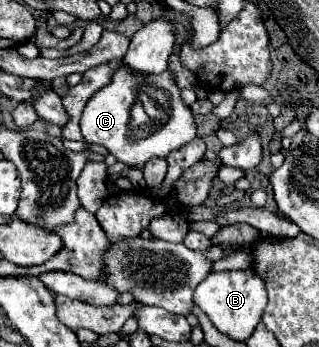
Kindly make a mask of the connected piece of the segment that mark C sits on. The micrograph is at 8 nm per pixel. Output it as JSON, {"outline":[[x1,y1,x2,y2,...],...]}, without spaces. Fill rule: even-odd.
{"outline":[[121,66,117,70,117,74,113,74,113,80,109,86,101,88,97,94,93,94,93,98,87,102,83,116,81,116,81,132,83,138,91,144,101,144,105,146,119,162,129,164,129,166,143,166,145,162,149,162,151,158,165,158,169,156,173,150,179,150,181,146,185,146,187,142,191,142,195,138,195,120,191,110,183,104,181,96,179,96,179,88,173,82,173,76,169,70,155,74,155,76,137,76,133,74,127,66],[147,86,155,86,161,88,165,92,169,92,169,102,171,102,171,116,167,118,167,122,151,126,151,132,147,132,145,136,139,136,131,130,129,126,129,118,131,118,131,108,137,100,137,94,147,88]]}

